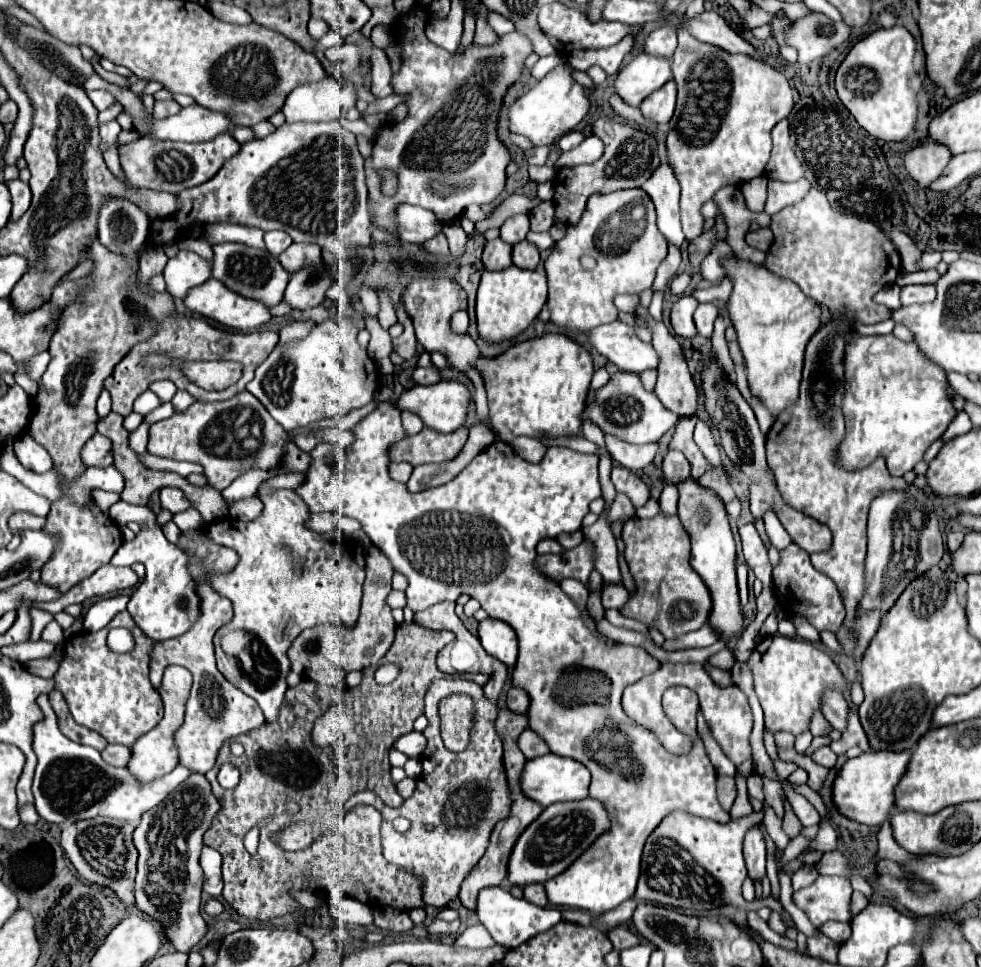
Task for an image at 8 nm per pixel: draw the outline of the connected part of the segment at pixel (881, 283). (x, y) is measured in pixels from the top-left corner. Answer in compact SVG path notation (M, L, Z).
M814 186L814 192L808 192L802 202L774 214L770 228L774 232L774 242L766 254L764 266L772 274L792 280L804 296L828 308L848 302L858 312L862 324L876 324L890 318L890 314L876 314L872 298L900 274L900 254L878 226L836 212L826 194Z

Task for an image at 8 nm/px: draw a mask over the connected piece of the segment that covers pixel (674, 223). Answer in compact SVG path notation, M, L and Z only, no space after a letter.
M664 162L658 172L642 186L642 190L652 198L658 214L658 230L664 234L668 244L680 248L684 244L684 232L680 222L680 184L672 168Z

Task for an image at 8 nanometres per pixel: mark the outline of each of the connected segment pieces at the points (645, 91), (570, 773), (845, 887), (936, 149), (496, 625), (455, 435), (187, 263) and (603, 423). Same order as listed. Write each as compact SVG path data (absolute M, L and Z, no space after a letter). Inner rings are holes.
M640 52L630 64L626 64L616 78L616 92L630 104L640 102L666 84L672 78L672 60L660 56L648 56Z
M546 754L542 758L532 758L526 762L526 772L522 774L522 790L532 800L538 800L542 806L550 806L554 802L566 800L582 800L588 796L590 786L590 772L572 758L562 758L556 754Z
M818 876L808 888L794 892L794 904L806 912L814 926L822 926L828 920L848 922L850 920L850 896L852 886L840 876Z
M930 140L914 150L908 150L904 156L904 166L920 186L930 186L944 172L950 158L952 152L944 144Z
M486 618L480 622L478 638L490 656L498 658L502 664L506 664L510 668L516 664L518 640L516 640L516 632L510 624L502 622L502 620Z
M422 428L422 432L408 436L390 448L392 462L408 462L412 466L438 464L444 460L454 460L468 438L468 428L458 428L456 432L444 434L432 428Z
M180 250L168 260L164 268L164 280L168 292L176 298L184 298L188 290L204 284L212 276L212 262L190 250Z
M616 372L612 374L610 382L596 394L596 402L594 406L586 408L582 418L588 416L592 418L604 434L612 434L612 436L618 436L620 440L626 440L630 444L650 444L650 442L658 442L662 438L662 434L666 434L676 422L678 422L678 416L674 416L674 412L666 410L662 406L662 402L658 400L658 396L654 392L648 392L644 386L642 386L642 380L638 374L630 374L630 372ZM622 400L632 400L636 406L640 406L638 410L624 410L622 414L622 408L624 408L624 402Z

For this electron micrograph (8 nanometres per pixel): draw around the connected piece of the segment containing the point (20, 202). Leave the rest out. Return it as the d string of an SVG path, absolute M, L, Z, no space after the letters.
M14 180L8 184L10 188L10 194L12 194L12 214L10 214L10 222L18 222L22 218L22 214L28 210L30 206L30 200L32 200L32 194L30 194L30 186L20 182L20 180Z

